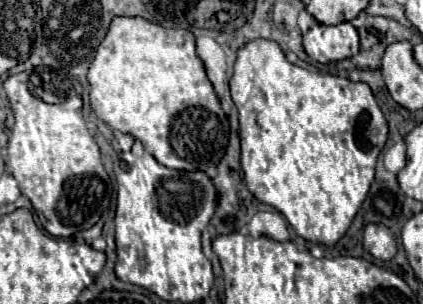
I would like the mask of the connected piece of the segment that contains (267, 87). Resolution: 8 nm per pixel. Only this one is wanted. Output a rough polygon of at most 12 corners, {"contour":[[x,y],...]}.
{"contour":[[237,50],[249,192],[335,246],[387,142],[365,82]]}

